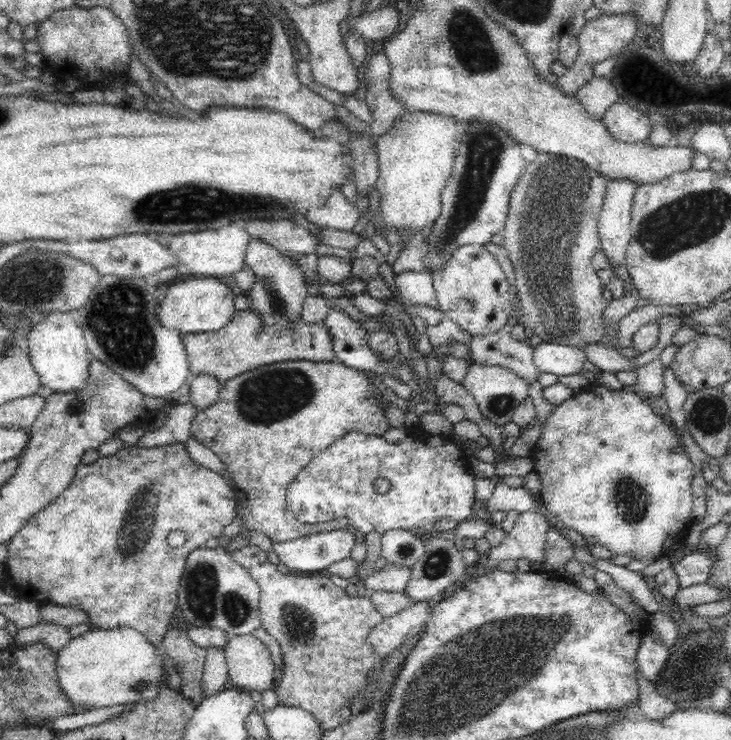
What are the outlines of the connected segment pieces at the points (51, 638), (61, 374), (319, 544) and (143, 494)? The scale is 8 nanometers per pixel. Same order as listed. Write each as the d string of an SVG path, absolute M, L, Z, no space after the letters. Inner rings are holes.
M42 621L35 627L18 631L18 634L13 638L12 646L28 648L32 644L43 644L50 652L58 653L71 639L68 632L68 628Z
M53 313L33 322L33 331L29 335L31 346L31 363L34 373L38 377L40 387L47 388L52 394L82 393L89 386L90 355L88 355L85 334L80 324L76 325L70 318L70 314Z
M347 529L302 536L292 542L274 544L274 554L279 562L299 575L318 573L328 566L348 558L354 546L354 535Z
M168 444L168 446L156 448L142 448L132 446L120 450L118 454L108 457L98 457L95 463L75 466L73 477L70 479L68 488L54 498L44 510L37 514L20 529L20 532L13 536L6 544L6 558L3 567L6 577L11 583L18 599L23 597L34 600L38 604L55 604L56 606L67 606L81 610L87 616L90 628L98 630L116 630L116 628L131 628L141 634L151 644L156 652L163 653L163 640L168 634L168 628L172 624L174 614L177 610L177 596L180 580L188 562L188 556L198 548L205 546L205 542L210 538L218 538L223 534L223 528L230 525L235 520L235 494L233 487L227 479L218 473L197 465L188 456L184 444ZM173 530L180 530L185 534L185 542L181 547L171 548L166 542L166 537Z

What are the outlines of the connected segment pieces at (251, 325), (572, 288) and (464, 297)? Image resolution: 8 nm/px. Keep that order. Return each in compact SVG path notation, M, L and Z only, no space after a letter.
M234 312L228 324L212 332L186 334L181 338L184 352L188 359L191 378L208 375L220 385L236 379L238 376L255 372L280 362L309 360L310 362L334 361L334 353L330 346L325 326L306 326L302 318L292 325L292 330L269 330L261 326L258 315L252 312Z
M543 152L538 154L533 162L531 162L522 174L516 188L512 190L512 196L510 196L510 210L503 228L502 235L504 236L503 247L508 253L508 258L514 268L516 274L516 289L519 301L521 304L520 312L523 314L522 323L525 327L534 329L534 332L541 342L554 342L556 344L576 346L580 348L584 343L599 343L606 344L611 347L605 340L615 336L618 325L612 326L612 328L605 328L602 325L602 312L606 308L608 302L602 297L602 290L599 279L594 271L592 265L592 258L601 250L600 237L598 233L597 220L600 214L600 209L603 205L603 198L607 189L608 178L606 175L600 174L596 169L590 168L588 164L577 158L572 158L566 155L553 155L550 152Z
M468 244L458 248L432 276L438 309L471 338L496 334L509 324L513 311L510 284L498 260L483 246Z

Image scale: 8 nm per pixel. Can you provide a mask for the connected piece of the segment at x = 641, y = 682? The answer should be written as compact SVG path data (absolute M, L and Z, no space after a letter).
M636 670L634 674L638 684L639 695L637 696L637 711L639 716L648 721L662 721L671 716L677 708L673 702L660 696L660 693L652 686L652 683Z

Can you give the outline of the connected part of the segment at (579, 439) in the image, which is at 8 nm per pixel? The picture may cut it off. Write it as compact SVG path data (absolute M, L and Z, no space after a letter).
M592 385L584 394L562 402L551 411L548 420L544 422L544 432L542 432L540 440L536 442L536 446L533 447L530 457L534 463L533 470L541 478L538 495L547 511L552 512L554 519L558 519L565 528L581 534L584 539L591 539L603 546L603 548L610 551L611 556L629 556L632 560L638 560L638 562L645 560L650 565L658 559L668 556L672 546L676 542L681 542L684 536L688 534L691 526L695 524L692 516L695 500L692 494L694 464L682 441L682 433L666 417L652 411L642 397L636 393L634 394L628 390L610 391L610 389Z

